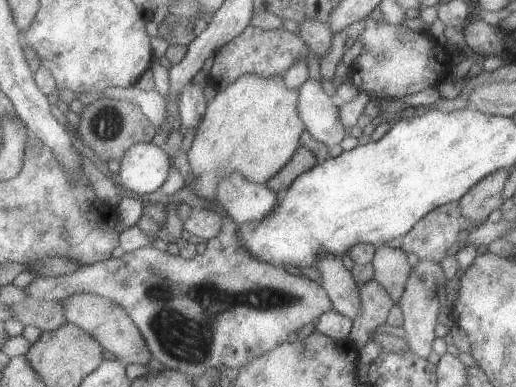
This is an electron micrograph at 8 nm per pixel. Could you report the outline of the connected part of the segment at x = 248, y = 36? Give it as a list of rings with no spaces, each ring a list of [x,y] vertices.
[[[248,25],[216,54],[208,83],[211,83],[218,91],[223,91],[245,74],[262,75],[263,77],[283,74],[296,59],[306,59],[310,72],[309,78],[315,81],[321,80],[321,64],[300,35],[295,35],[286,28],[266,30]]]

